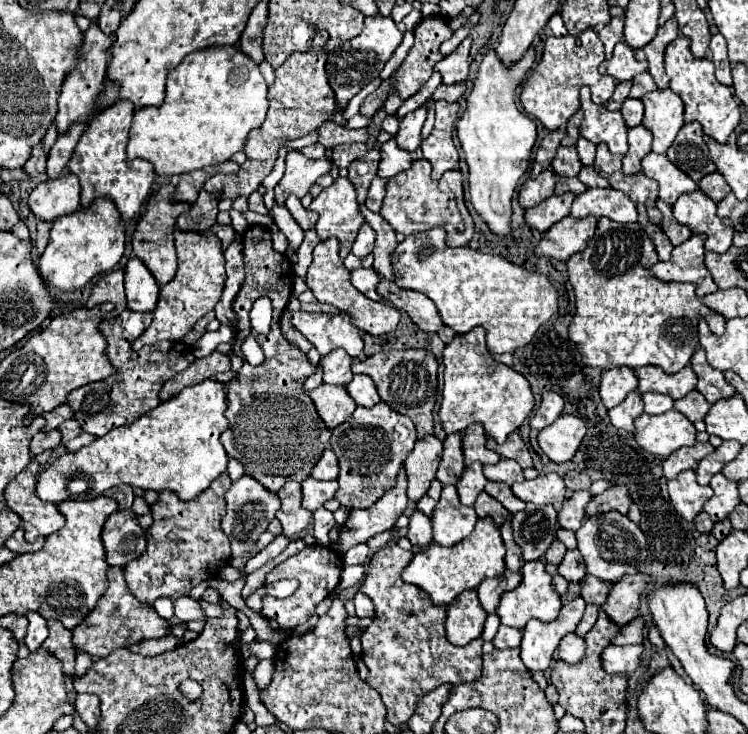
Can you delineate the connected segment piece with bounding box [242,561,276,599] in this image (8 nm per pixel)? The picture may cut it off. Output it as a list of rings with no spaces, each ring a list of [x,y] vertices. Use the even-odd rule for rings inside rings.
[[[270,561],[268,565],[264,565],[262,569],[258,569],[258,571],[254,571],[254,573],[250,573],[248,577],[246,577],[246,585],[244,585],[244,589],[242,589],[242,597],[244,599],[248,599],[248,595],[250,593],[254,593],[258,587],[262,587],[264,585],[264,575],[266,575],[266,571],[270,571],[272,567],[274,567],[276,563],[274,561]]]

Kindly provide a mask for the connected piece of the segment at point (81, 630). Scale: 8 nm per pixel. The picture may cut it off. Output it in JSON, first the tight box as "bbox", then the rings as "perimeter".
{"bbox":[72,567,170,657],"perimeter":[[[110,567],[108,591],[104,591],[102,599],[98,601],[98,607],[94,607],[94,611],[90,611],[90,615],[86,615],[86,619],[72,631],[74,651],[86,653],[86,655],[96,655],[96,657],[106,657],[106,655],[110,655],[110,651],[124,647],[124,643],[132,643],[132,639],[130,639],[132,629],[140,629],[142,639],[158,639],[170,631],[170,625],[166,625],[166,621],[162,617],[158,617],[158,613],[150,605],[140,603],[138,599],[134,599],[134,595],[128,593],[122,569]]]}

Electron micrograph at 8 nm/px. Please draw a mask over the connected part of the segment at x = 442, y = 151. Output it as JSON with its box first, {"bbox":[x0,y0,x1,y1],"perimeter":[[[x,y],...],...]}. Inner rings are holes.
{"bbox":[422,101,458,179],"perimeter":[[[436,101],[434,129],[422,145],[424,159],[432,163],[432,179],[440,179],[442,173],[458,169],[458,151],[452,141],[456,113],[458,113],[458,103]]]}

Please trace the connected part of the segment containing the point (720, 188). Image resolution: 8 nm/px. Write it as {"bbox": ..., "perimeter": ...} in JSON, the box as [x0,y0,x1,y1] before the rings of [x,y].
{"bbox":[698,171,730,203],"perimeter":[[[718,171],[702,177],[702,179],[698,181],[698,189],[702,189],[714,203],[720,203],[720,199],[730,193],[728,183],[724,181],[724,177],[722,177]]]}

